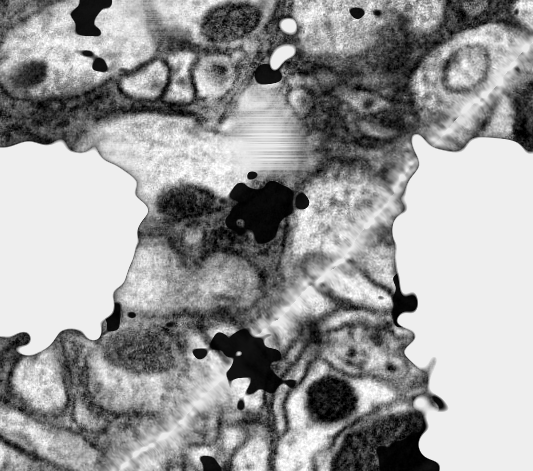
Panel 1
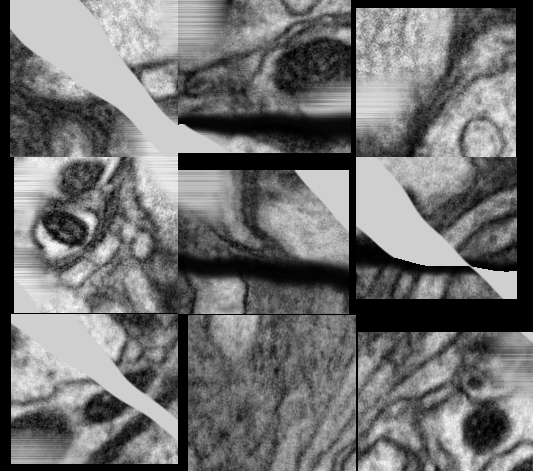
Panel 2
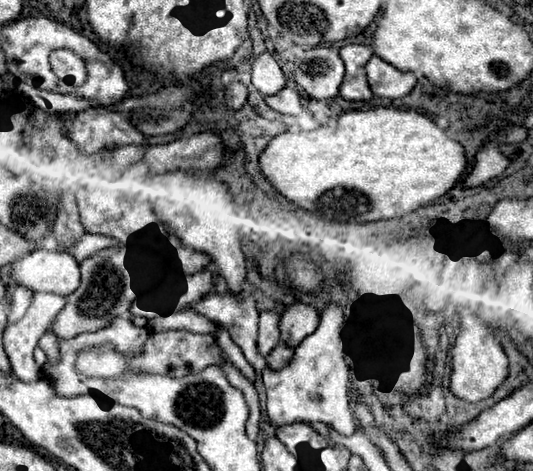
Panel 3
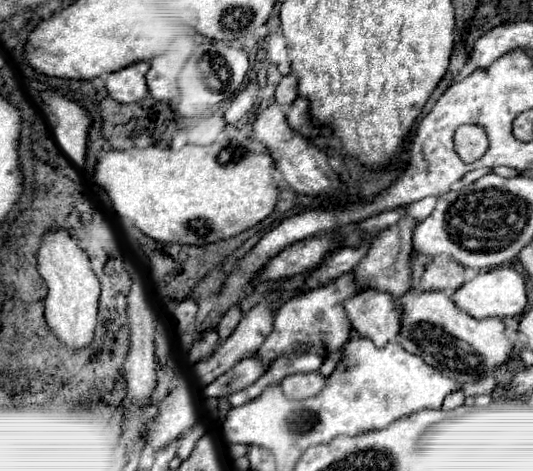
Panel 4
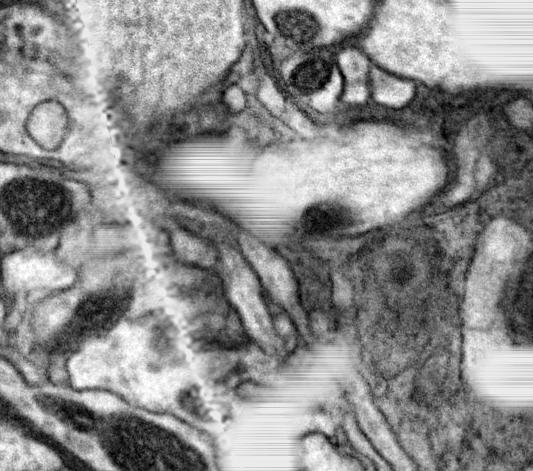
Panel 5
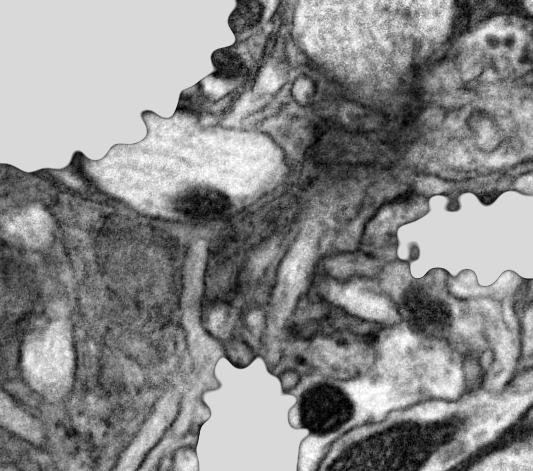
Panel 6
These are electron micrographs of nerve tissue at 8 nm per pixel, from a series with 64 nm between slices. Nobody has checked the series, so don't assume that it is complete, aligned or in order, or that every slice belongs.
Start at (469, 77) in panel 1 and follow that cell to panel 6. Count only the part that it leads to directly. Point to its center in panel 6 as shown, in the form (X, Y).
(473, 67)

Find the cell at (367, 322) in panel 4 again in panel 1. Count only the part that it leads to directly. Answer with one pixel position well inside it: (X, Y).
(345, 283)

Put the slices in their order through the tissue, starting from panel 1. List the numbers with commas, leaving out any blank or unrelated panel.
1, 3, 6, 5, 2, 4

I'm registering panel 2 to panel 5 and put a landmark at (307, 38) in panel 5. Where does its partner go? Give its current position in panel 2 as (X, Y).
(67, 192)

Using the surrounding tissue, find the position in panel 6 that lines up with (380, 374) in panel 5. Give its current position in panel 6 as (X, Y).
(156, 363)

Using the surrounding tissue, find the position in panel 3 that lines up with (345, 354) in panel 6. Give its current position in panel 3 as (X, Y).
(179, 351)

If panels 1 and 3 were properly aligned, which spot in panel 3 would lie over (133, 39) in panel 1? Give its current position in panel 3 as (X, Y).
(401, 36)

